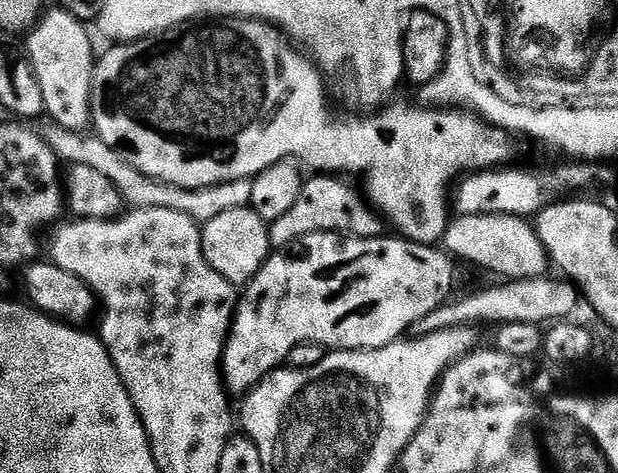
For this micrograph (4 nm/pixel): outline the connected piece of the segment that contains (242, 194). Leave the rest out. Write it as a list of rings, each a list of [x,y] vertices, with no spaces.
[[[50,125],[48,129],[49,131],[44,131],[43,137],[62,163],[95,168],[95,172],[107,176],[107,180],[115,184],[122,199],[130,207],[139,210],[171,208],[175,212],[183,212],[191,216],[198,224],[204,224],[215,219],[215,216],[219,216],[220,213],[249,206],[251,200],[251,185],[249,184],[226,184],[203,190],[184,190],[178,186],[168,186],[166,182],[156,182],[153,178],[148,178],[146,174],[136,170],[131,164],[127,164],[125,159],[115,152],[115,148],[103,144],[101,138],[96,136],[85,138],[89,136],[75,130],[65,130],[61,126]]]

